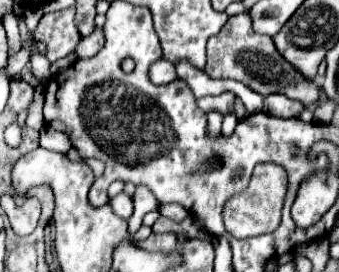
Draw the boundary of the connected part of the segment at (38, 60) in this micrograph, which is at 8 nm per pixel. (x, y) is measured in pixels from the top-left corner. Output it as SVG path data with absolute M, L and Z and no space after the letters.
M32 49L32 55L30 55L30 65L32 65L32 75L38 79L38 81L44 81L44 79L50 79L50 61Z

